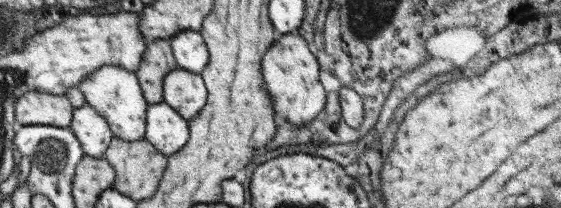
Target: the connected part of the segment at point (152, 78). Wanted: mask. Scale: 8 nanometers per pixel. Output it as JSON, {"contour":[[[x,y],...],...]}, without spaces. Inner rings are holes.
{"contour":[[[155,39],[146,44],[136,75],[149,106],[164,101],[163,82],[165,75],[178,67],[169,40]]]}

